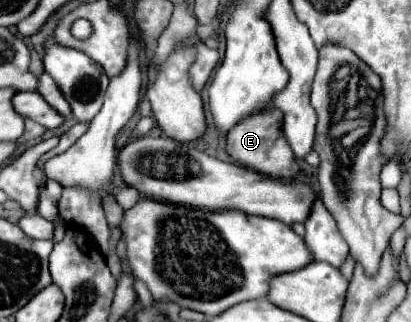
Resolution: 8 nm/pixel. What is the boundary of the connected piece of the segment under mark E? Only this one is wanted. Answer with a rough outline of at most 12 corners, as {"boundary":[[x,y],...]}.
{"boundary":[[280,109],[246,115],[228,131],[228,155],[258,173],[298,173]]}

